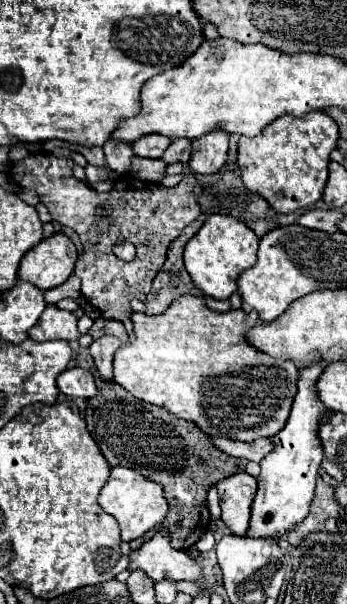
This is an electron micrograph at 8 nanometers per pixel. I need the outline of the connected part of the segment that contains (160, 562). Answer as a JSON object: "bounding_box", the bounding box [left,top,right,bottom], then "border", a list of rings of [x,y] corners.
{"bounding_box":[129,532,203,584],"border":[[[157,532],[149,542],[145,542],[139,550],[133,550],[129,554],[129,572],[131,570],[145,570],[155,582],[157,580],[163,580],[163,578],[169,578],[169,580],[189,580],[189,582],[197,582],[197,584],[203,584],[203,572],[201,572],[201,566],[197,564],[195,558],[191,558],[185,550],[175,550],[171,548],[169,544],[169,536],[165,532]]]}

